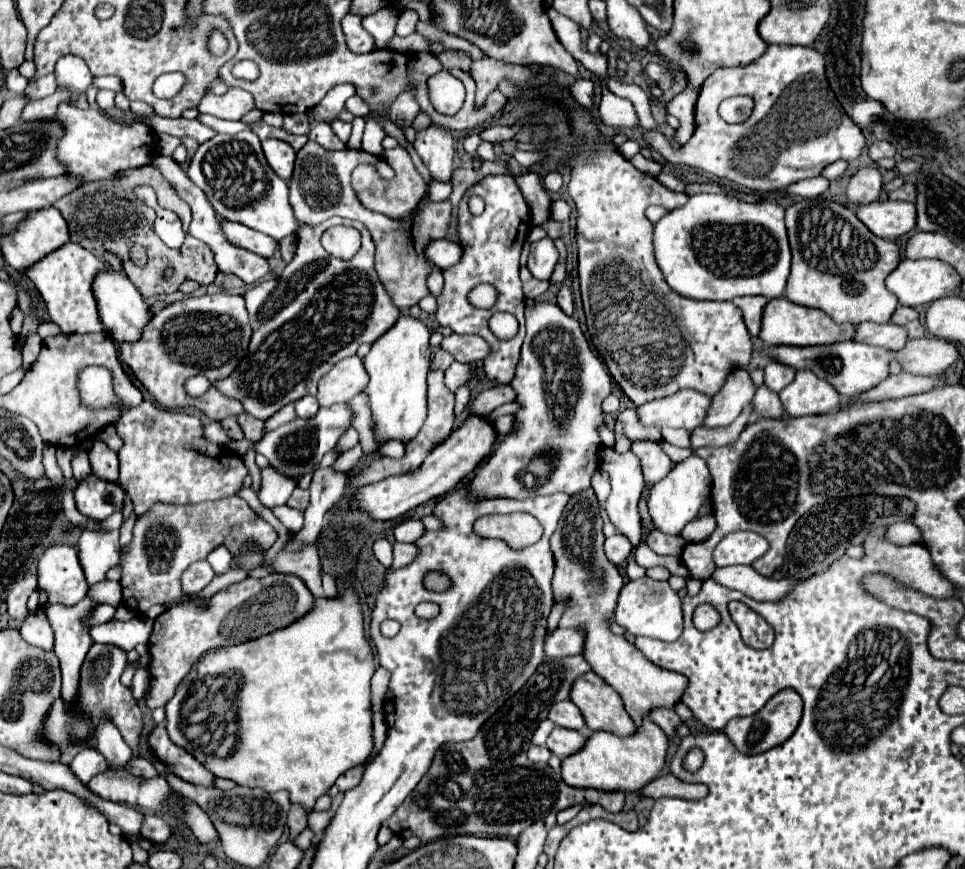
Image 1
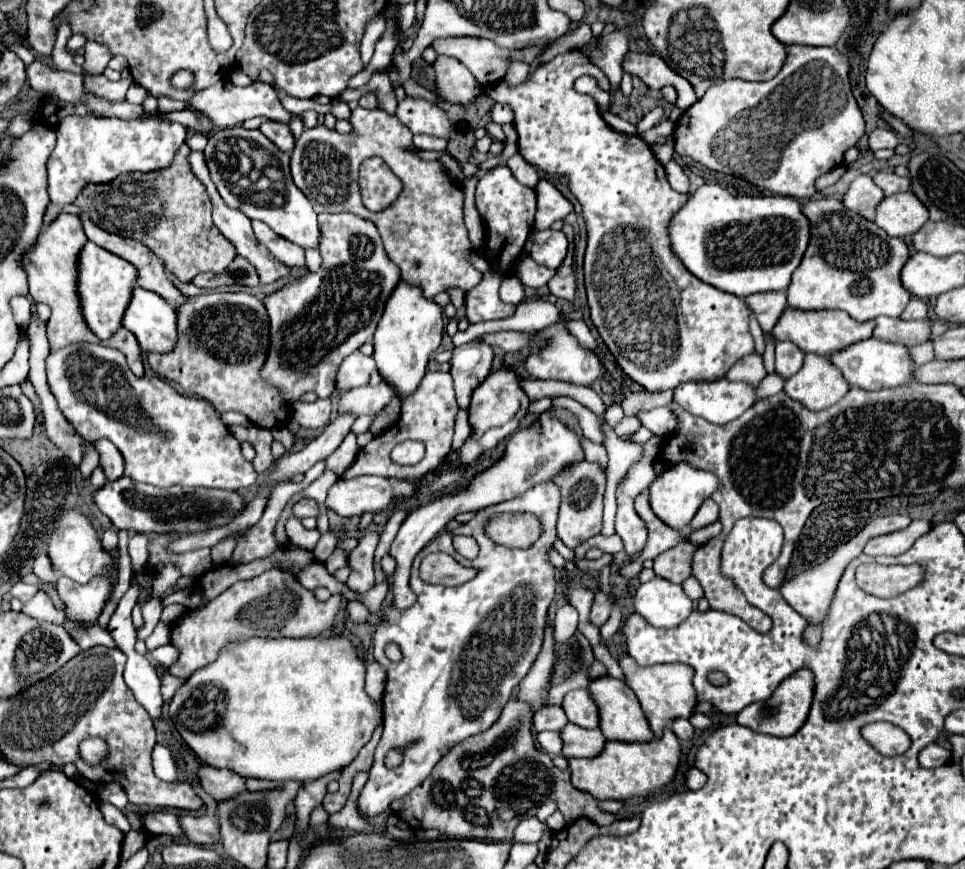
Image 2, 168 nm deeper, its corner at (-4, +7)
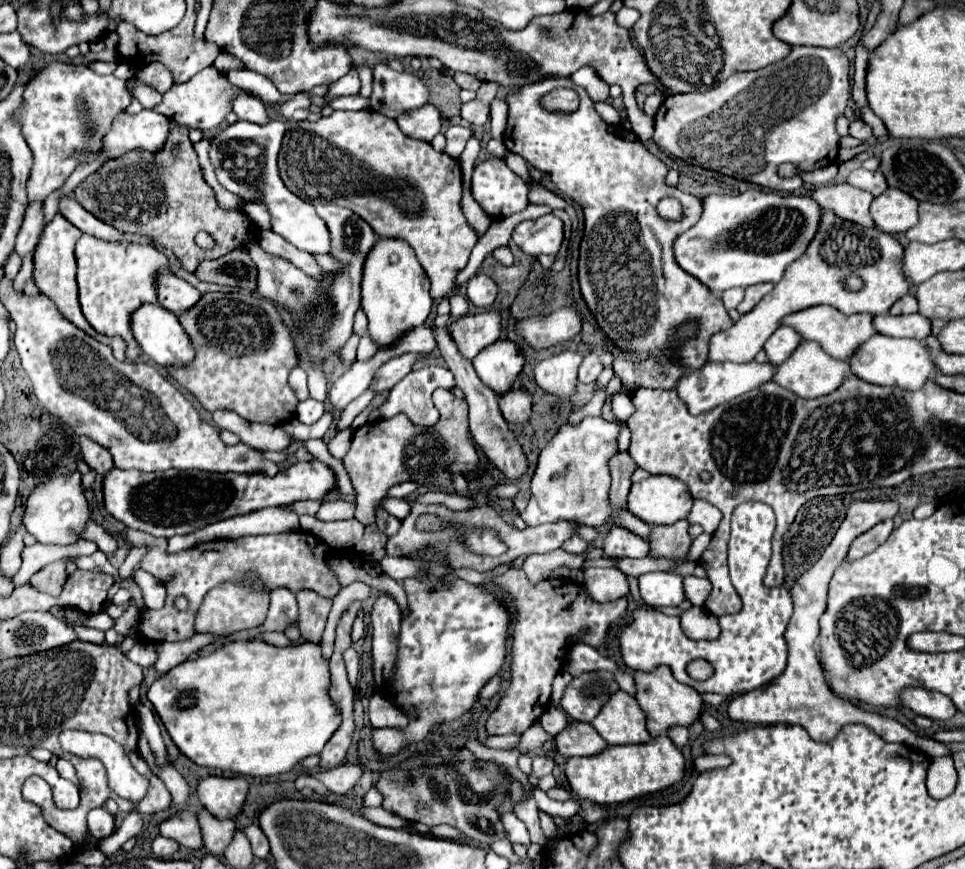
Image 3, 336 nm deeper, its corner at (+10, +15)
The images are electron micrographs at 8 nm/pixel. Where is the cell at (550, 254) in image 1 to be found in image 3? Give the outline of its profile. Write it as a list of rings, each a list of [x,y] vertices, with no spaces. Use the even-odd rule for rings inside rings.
[[[544,215],[534,221],[522,221],[514,233],[512,241],[528,255],[556,255],[564,239],[564,223],[556,215]]]

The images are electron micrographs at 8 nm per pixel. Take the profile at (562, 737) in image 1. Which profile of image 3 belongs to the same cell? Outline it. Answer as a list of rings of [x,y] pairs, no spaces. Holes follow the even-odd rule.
[[[572,721],[564,733],[556,735],[556,749],[564,757],[592,757],[602,753],[608,743],[590,723]]]

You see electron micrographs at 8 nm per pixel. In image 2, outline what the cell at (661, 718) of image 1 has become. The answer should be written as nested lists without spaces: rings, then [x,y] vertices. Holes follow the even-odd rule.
[[[678,717],[678,719],[672,719],[672,731],[676,733],[676,737],[680,737],[680,739],[690,739],[692,735],[694,735],[694,727],[690,725],[690,721],[688,719],[684,719],[684,717]]]

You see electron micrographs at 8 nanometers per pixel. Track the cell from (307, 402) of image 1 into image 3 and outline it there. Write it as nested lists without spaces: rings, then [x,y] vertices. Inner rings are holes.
[[[308,399],[308,401],[302,401],[298,407],[296,407],[296,419],[302,421],[304,425],[312,425],[316,423],[322,415],[324,415],[324,405],[314,401],[314,399]]]

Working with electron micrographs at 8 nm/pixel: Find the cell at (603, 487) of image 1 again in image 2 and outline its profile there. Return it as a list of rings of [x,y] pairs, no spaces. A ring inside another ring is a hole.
[[[582,439],[582,443],[584,443],[586,461],[598,463],[600,469],[606,469],[606,467],[608,467],[608,453],[606,453],[604,445],[594,445],[594,443],[588,443],[588,441],[584,441],[584,439]]]

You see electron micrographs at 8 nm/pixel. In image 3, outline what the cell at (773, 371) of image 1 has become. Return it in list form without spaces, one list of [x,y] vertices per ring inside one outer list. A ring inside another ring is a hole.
[[[782,325],[782,327],[766,341],[766,345],[764,345],[766,355],[768,355],[768,361],[770,361],[772,365],[784,363],[784,361],[794,353],[794,349],[800,345],[800,341],[802,341],[802,335],[800,335],[800,333],[796,333],[796,331],[794,331],[792,327],[788,327],[788,325]]]

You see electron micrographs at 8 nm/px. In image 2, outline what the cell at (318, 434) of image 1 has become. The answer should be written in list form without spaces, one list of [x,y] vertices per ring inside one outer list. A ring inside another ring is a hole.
[[[384,381],[378,387],[358,387],[358,389],[350,389],[340,397],[340,405],[338,405],[338,415],[374,415],[378,413],[386,403],[390,403],[390,399],[396,393],[390,389],[390,385],[386,385]]]

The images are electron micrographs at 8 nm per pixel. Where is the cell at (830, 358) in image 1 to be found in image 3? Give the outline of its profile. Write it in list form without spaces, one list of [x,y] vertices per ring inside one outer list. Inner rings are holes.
[[[874,335],[868,339],[856,355],[850,359],[850,369],[860,379],[874,383],[874,385],[888,385],[888,387],[900,387],[900,389],[920,389],[928,379],[938,375],[938,367],[934,365],[932,353],[928,351],[924,341],[918,339],[894,339],[886,335]]]

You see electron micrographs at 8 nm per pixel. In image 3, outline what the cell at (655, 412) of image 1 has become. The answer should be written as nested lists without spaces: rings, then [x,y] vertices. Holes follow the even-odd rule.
[[[706,361],[700,369],[686,371],[684,377],[678,381],[676,391],[680,393],[682,401],[688,405],[690,413],[704,413],[708,409],[714,409],[716,405],[722,405],[724,401],[730,401],[732,397],[738,397],[742,393],[748,393],[750,389],[756,389],[772,381],[774,373],[776,373],[776,367],[770,363],[758,363],[758,361],[712,363],[712,361]]]

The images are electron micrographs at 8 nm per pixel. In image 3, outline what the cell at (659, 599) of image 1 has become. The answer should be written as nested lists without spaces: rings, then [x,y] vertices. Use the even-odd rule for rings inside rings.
[[[646,573],[638,577],[638,583],[640,583],[640,593],[650,607],[656,607],[656,605],[678,607],[686,599],[682,575]]]

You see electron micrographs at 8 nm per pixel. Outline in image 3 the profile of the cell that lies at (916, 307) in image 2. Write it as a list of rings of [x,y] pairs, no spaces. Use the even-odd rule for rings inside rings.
[[[906,295],[902,299],[898,299],[890,311],[890,315],[906,315],[906,313],[916,313],[916,299],[912,295]]]

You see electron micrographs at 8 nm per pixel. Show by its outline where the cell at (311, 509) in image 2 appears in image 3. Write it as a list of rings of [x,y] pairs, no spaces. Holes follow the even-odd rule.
[[[296,501],[296,503],[288,505],[288,507],[296,509],[298,515],[316,515],[316,511],[320,509],[320,505],[322,505],[320,501]]]

